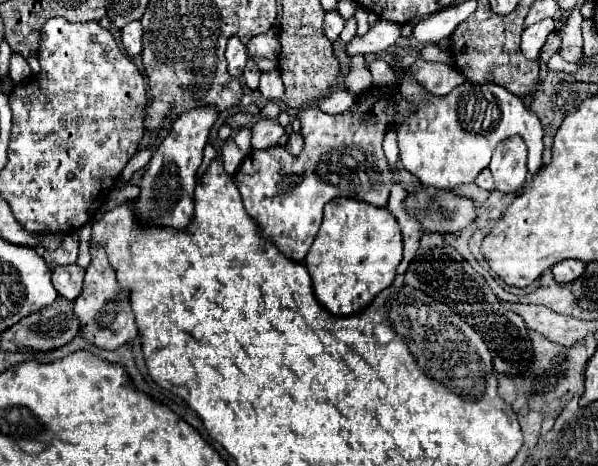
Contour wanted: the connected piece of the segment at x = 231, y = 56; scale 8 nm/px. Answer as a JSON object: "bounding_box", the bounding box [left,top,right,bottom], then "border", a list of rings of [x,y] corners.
{"bounding_box":[226,36,246,78],"border":[[[232,36],[228,40],[228,46],[226,46],[226,62],[228,62],[228,74],[232,78],[240,78],[242,76],[242,70],[246,66],[246,46],[236,38]]]}

